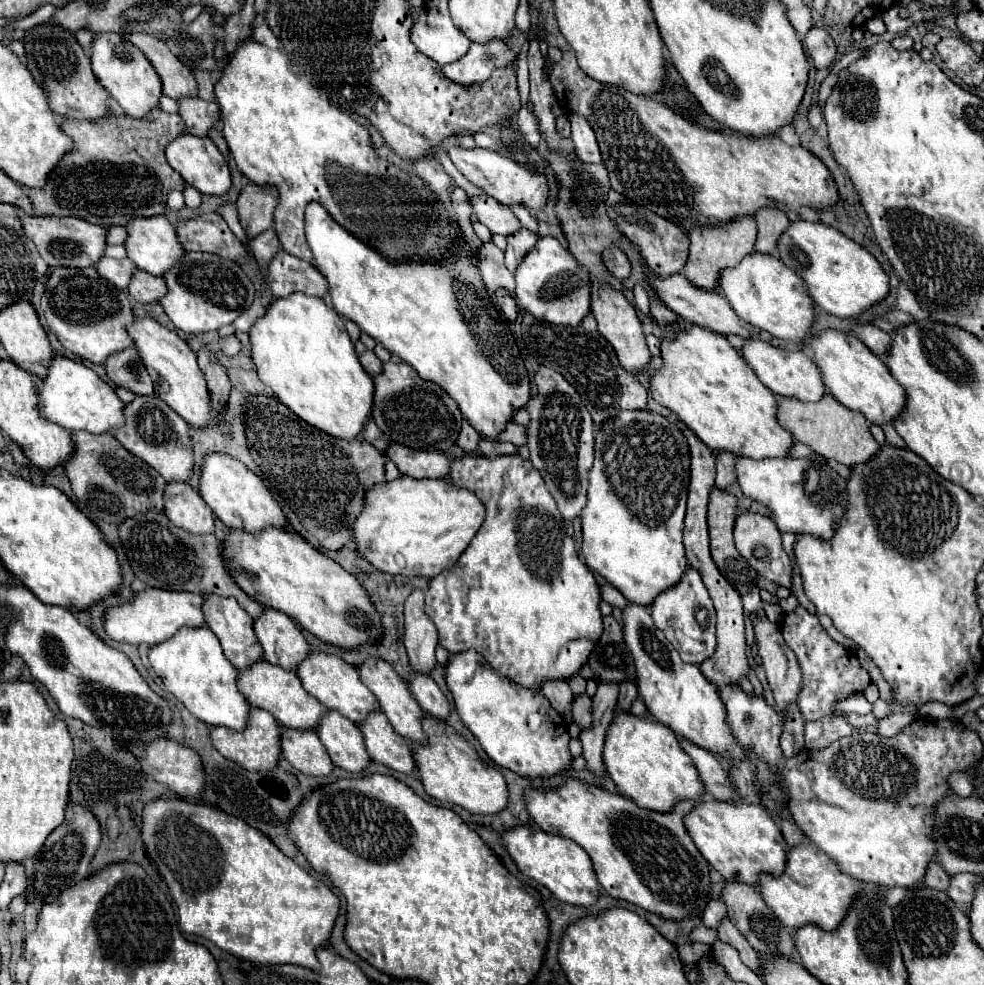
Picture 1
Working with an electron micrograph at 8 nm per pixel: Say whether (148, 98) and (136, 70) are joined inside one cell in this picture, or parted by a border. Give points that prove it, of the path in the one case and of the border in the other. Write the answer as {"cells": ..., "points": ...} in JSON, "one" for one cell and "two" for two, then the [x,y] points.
{"cells":"one","points":[[146,98]]}

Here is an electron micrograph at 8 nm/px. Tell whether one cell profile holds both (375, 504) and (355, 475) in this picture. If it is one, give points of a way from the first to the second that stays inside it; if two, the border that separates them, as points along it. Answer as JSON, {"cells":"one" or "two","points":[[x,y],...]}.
{"cells":"two","points":[[352,541],[351,526],[362,512],[362,501],[365,498],[366,491],[373,488],[374,485],[385,483],[385,481]]}

